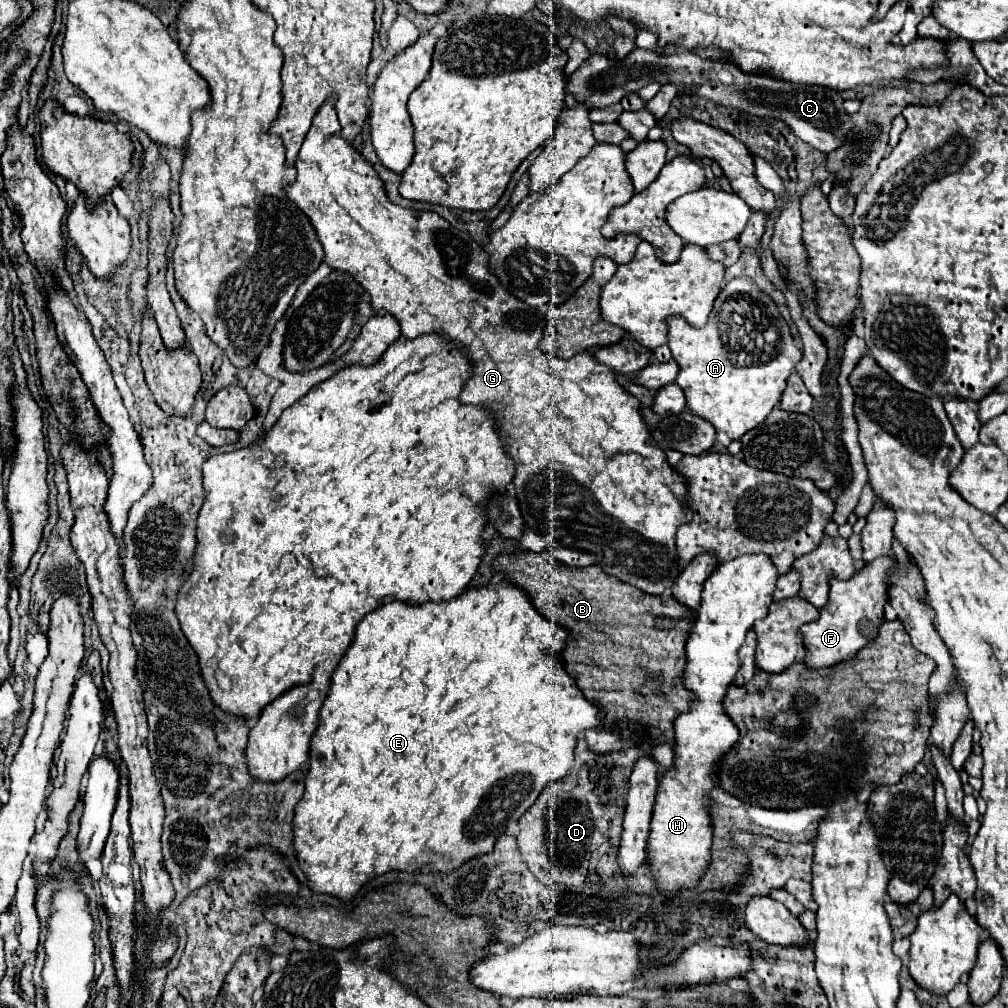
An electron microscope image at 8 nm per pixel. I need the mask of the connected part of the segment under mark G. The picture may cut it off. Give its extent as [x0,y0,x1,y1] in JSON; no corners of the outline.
[284,95,690,597]

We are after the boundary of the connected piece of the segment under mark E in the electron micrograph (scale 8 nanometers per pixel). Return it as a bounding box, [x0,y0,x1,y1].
[294,581,598,903]

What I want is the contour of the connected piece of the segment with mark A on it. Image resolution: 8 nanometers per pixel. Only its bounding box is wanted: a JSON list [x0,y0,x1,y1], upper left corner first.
[666,277,802,439]

